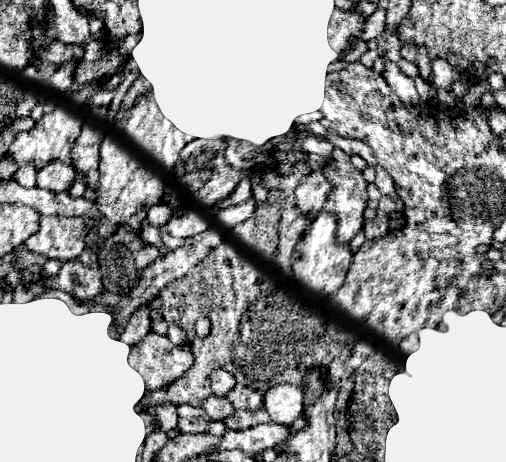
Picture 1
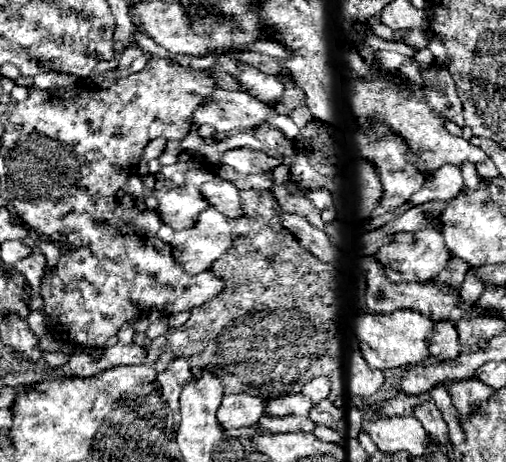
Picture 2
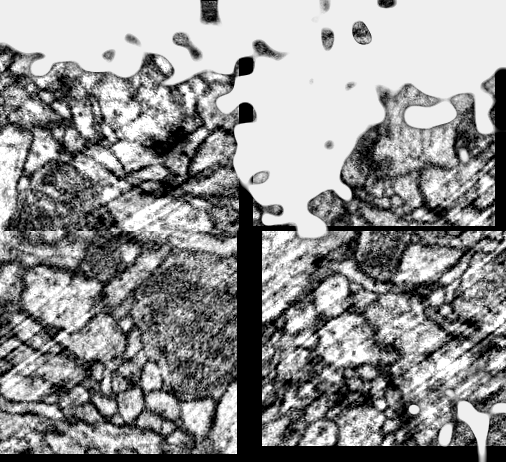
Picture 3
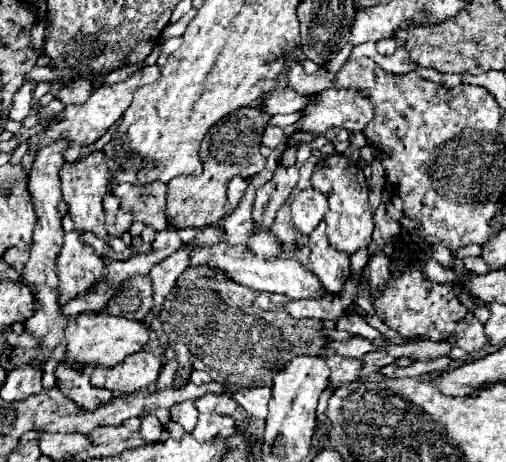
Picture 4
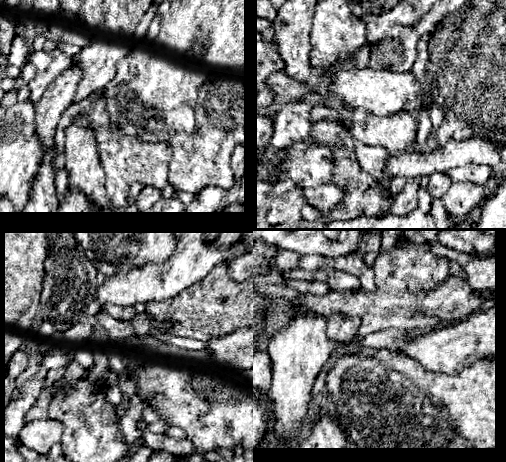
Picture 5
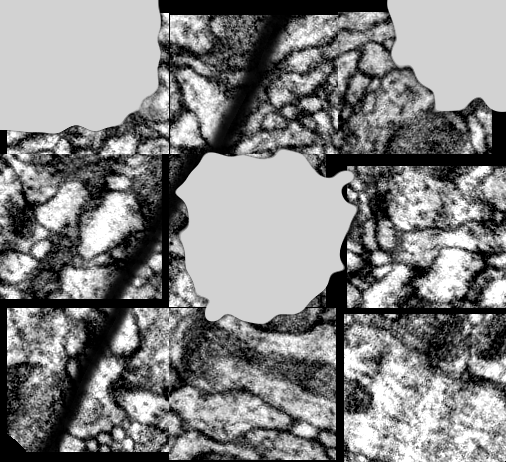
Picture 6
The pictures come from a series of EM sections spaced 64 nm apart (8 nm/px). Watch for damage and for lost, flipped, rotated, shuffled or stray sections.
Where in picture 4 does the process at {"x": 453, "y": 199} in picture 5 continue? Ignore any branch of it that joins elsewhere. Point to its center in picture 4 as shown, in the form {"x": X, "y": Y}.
{"x": 210, "y": 425}

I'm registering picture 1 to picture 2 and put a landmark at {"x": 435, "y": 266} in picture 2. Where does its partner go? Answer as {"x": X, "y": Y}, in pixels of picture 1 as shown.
{"x": 40, "y": 252}

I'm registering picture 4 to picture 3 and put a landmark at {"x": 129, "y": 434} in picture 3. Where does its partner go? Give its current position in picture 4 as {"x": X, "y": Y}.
{"x": 194, "y": 439}

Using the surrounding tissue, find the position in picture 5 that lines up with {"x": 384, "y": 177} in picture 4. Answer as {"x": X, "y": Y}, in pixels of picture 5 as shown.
{"x": 134, "y": 393}

